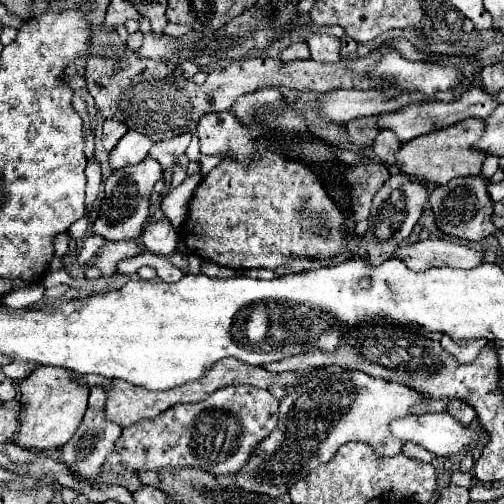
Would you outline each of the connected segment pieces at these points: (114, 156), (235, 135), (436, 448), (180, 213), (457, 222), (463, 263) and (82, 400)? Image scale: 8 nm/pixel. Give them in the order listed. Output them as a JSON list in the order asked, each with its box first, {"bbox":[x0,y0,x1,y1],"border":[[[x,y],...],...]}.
[{"bbox":[110,129,152,169],"border":[[[130,129],[128,135],[124,135],[124,139],[120,139],[120,143],[110,151],[110,167],[120,169],[126,165],[136,165],[140,163],[140,159],[148,155],[150,147],[152,147],[150,137]]]},{"bbox":[196,111,256,163],"border":[[[230,111],[208,113],[198,119],[196,135],[200,139],[200,151],[204,155],[228,151],[230,157],[250,163],[250,155],[256,151],[252,145],[252,137],[244,127],[234,119]]]},{"bbox":[392,413,480,457],"border":[[[424,413],[396,419],[392,423],[392,435],[406,443],[418,443],[438,457],[466,453],[480,439],[474,429],[460,425],[460,421],[448,413]]]},{"bbox":[160,171,202,231],"border":[[[196,171],[194,175],[188,175],[182,185],[178,185],[176,189],[172,189],[164,199],[160,209],[166,213],[168,221],[172,223],[172,227],[176,227],[176,231],[180,231],[186,215],[188,215],[188,201],[192,197],[194,187],[202,181],[202,173]]]},{"bbox":[430,177,496,241],"border":[[[466,177],[466,179],[452,179],[446,185],[440,185],[430,195],[430,205],[436,217],[436,225],[442,233],[466,239],[466,241],[482,241],[496,231],[492,225],[492,201],[486,191],[486,181],[482,177]]]},{"bbox":[396,239,486,271],"border":[[[426,239],[416,243],[406,243],[396,249],[396,257],[408,265],[412,271],[428,271],[432,267],[454,267],[454,269],[474,269],[482,263],[486,251],[484,243],[450,243],[444,239]]]},{"bbox":[16,367,88,449],"border":[[[38,367],[20,383],[20,433],[16,435],[16,445],[24,449],[60,449],[66,445],[86,413],[88,387],[78,385],[70,379],[70,373],[62,367]]]}]

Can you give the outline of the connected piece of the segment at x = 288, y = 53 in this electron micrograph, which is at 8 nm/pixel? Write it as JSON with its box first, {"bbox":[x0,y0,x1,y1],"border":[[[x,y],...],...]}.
{"bbox":[280,43,310,61],"border":[[[292,43],[292,45],[288,45],[288,47],[282,51],[282,55],[280,55],[282,61],[308,59],[308,57],[310,57],[310,51],[308,51],[308,45],[306,45],[306,43]]]}

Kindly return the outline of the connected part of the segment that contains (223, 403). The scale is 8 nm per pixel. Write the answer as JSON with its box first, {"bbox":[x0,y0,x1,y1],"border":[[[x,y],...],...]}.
{"bbox":[116,385,278,475],"border":[[[228,385],[216,389],[200,403],[174,405],[156,419],[142,419],[132,427],[122,429],[122,435],[116,441],[116,453],[120,463],[132,473],[140,469],[196,467],[212,475],[234,475],[276,425],[278,399],[274,395],[252,385]]]}

